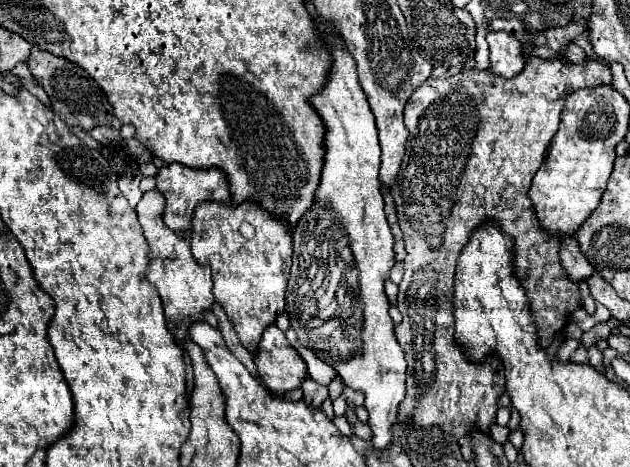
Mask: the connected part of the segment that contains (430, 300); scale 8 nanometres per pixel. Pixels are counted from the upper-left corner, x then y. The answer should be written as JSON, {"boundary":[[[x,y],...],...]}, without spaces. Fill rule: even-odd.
{"boundary":[[[530,55],[522,73],[512,79],[494,77],[490,69],[470,69],[456,75],[428,77],[406,103],[404,125],[408,127],[410,135],[398,177],[390,189],[396,201],[398,223],[406,245],[406,273],[396,299],[396,307],[402,313],[402,323],[396,325],[394,333],[408,361],[406,399],[402,401],[400,417],[412,417],[418,429],[440,425],[442,431],[462,439],[472,433],[472,429],[482,429],[488,433],[488,425],[496,419],[498,397],[504,391],[502,363],[496,357],[486,357],[482,363],[468,363],[454,341],[454,269],[462,247],[476,227],[486,221],[494,221],[494,225],[514,239],[514,271],[530,297],[540,343],[544,347],[548,347],[566,327],[570,315],[582,307],[578,283],[570,281],[560,265],[560,237],[550,235],[540,227],[534,205],[528,197],[528,189],[532,185],[532,177],[544,163],[546,149],[554,133],[558,131],[564,95],[580,87],[596,87],[606,83],[612,83],[612,73],[604,61],[586,57],[582,63],[564,63],[560,59],[540,59]]]}

